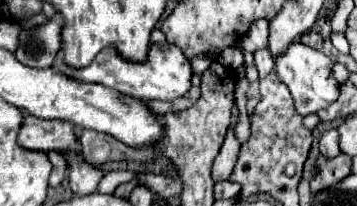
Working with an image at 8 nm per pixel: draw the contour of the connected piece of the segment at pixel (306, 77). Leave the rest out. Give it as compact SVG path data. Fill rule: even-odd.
M301 42L289 44L289 48L281 56L277 56L275 72L277 72L279 80L287 84L287 88L295 100L295 108L301 116L319 112L319 110L331 106L339 98L339 82L333 78L331 66L333 66L333 62L329 56L325 56L323 52L309 48Z

